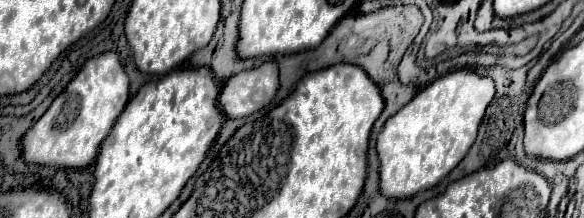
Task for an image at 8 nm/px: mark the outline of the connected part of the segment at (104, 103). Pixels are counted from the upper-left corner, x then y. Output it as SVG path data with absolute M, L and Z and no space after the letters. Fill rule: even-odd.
M115 51L91 57L65 91L51 103L45 115L23 135L23 159L25 163L85 169L99 153L101 141L109 135L117 117L129 101L129 77ZM69 117L75 117L69 125Z

